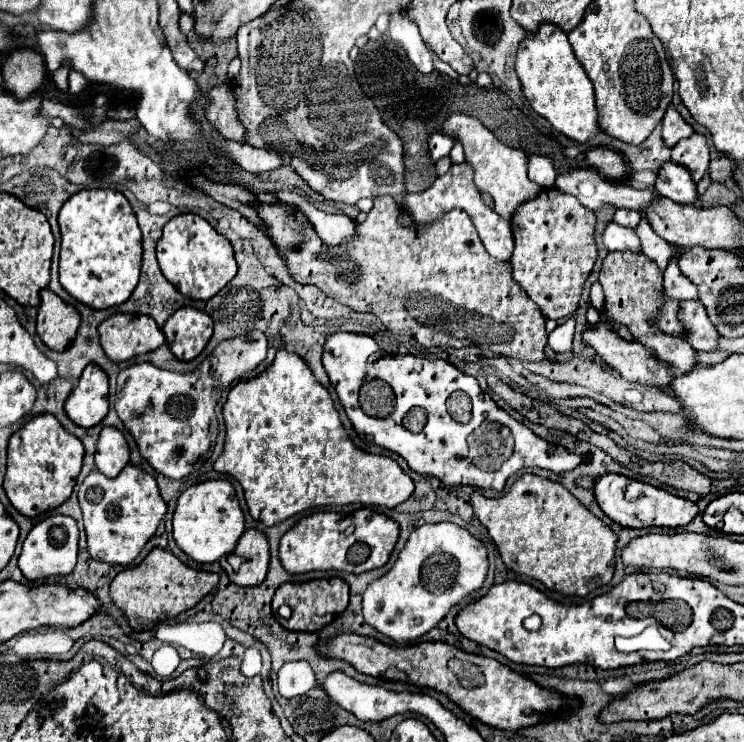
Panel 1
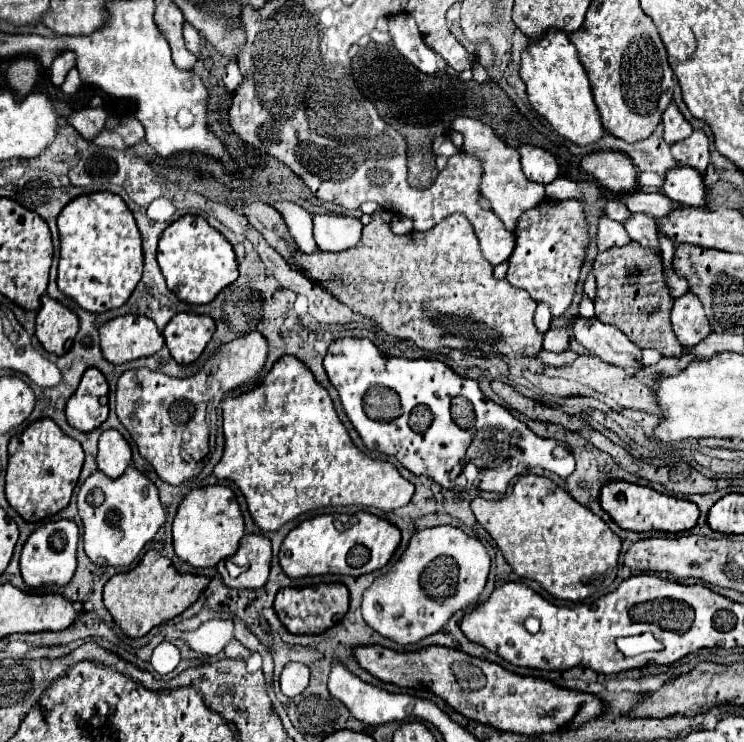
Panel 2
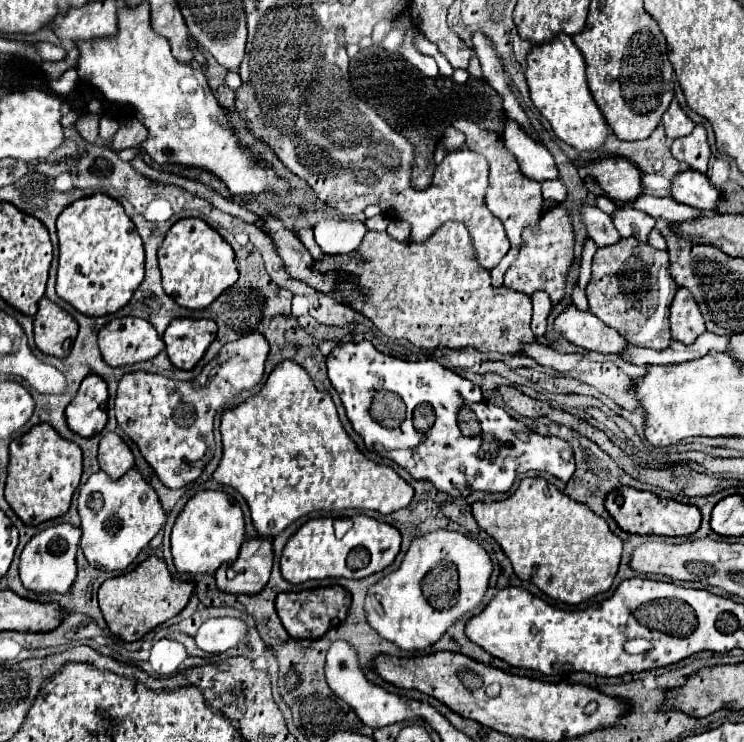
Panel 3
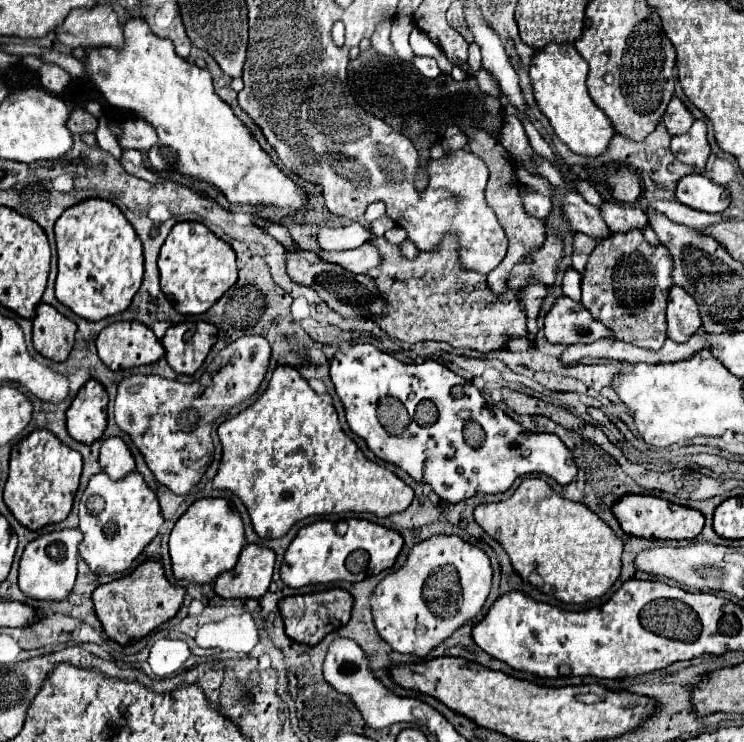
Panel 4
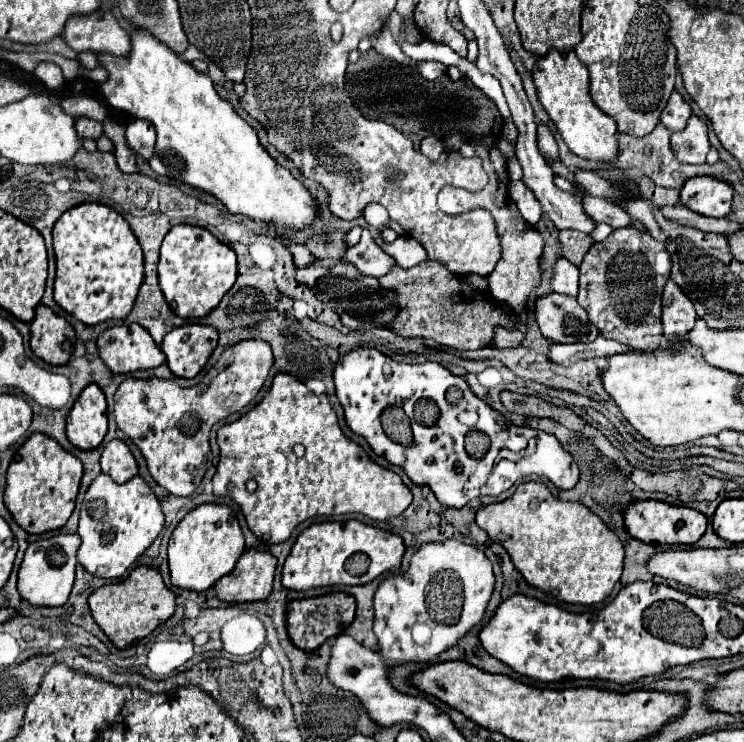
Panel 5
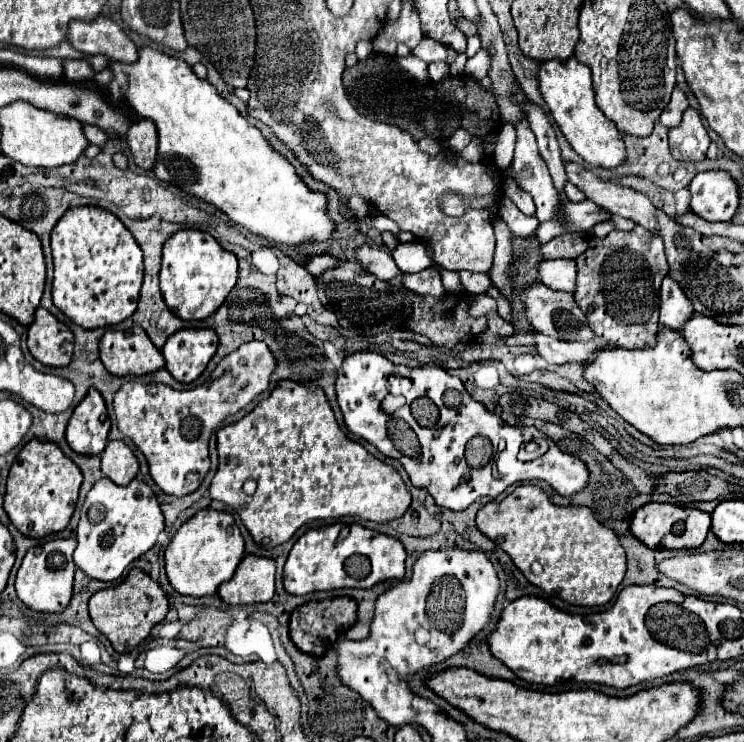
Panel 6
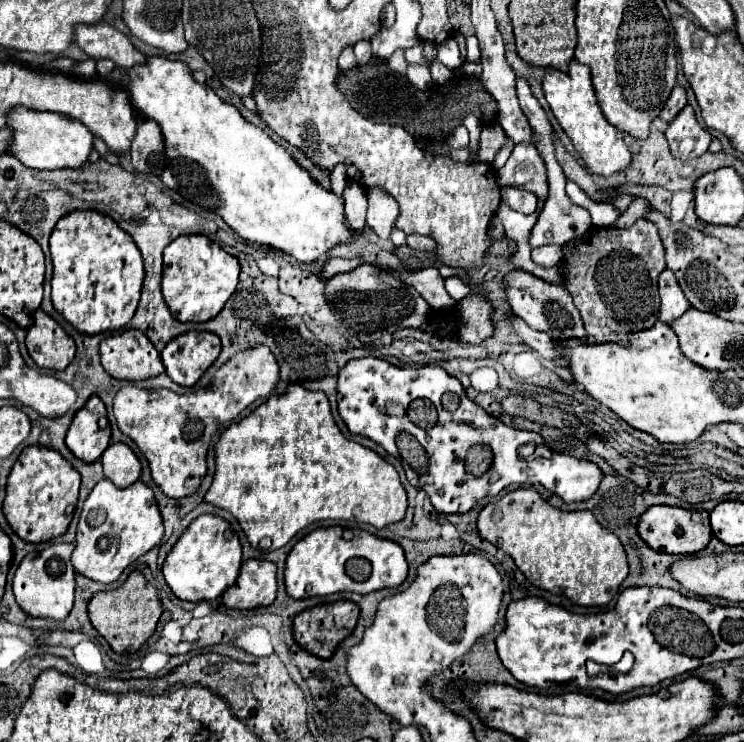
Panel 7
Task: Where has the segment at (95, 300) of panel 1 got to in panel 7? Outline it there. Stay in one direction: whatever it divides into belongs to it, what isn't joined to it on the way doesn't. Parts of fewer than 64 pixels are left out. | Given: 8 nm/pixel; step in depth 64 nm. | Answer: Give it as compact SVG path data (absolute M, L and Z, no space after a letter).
M98 210L68 212L52 230L50 252L54 264L52 304L80 332L112 332L130 322L136 312L144 264L132 236Z

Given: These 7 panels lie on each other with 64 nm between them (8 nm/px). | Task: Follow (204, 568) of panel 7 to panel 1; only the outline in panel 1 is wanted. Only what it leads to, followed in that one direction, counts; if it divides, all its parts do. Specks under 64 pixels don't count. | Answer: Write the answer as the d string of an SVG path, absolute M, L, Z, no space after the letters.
M206 480L188 486L176 502L172 520L176 544L196 562L214 562L230 554L244 532L244 514L228 480Z

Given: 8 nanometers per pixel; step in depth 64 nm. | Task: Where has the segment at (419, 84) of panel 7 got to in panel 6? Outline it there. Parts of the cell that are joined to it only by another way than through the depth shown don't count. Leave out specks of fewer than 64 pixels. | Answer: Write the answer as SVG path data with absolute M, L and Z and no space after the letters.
M396 54L396 58L398 58L398 64L406 70L406 72L410 72L418 82L428 82L428 76L426 76L426 62L422 62L420 58L412 58L412 56L398 56Z

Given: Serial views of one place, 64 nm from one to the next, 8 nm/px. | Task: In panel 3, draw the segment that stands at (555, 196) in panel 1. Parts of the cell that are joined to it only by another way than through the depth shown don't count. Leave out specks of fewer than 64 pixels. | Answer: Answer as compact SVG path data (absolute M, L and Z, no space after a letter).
M554 204L552 208L544 210L540 220L536 224L530 224L522 232L522 248L518 252L518 258L512 262L504 276L504 286L524 292L532 296L538 290L548 292L552 304L556 306L564 296L566 288L566 276L568 270L576 258L574 254L574 226L568 210L560 204Z

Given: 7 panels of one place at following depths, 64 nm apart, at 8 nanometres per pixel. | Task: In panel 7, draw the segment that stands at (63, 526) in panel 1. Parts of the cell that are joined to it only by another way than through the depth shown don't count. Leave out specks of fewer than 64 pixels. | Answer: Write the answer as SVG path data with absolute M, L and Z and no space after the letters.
M60 542L50 544L48 548L40 552L30 552L24 556L22 564L16 570L14 576L14 594L20 608L34 616L34 618L52 618L52 620L64 620L74 604L74 566L70 562L74 542Z

